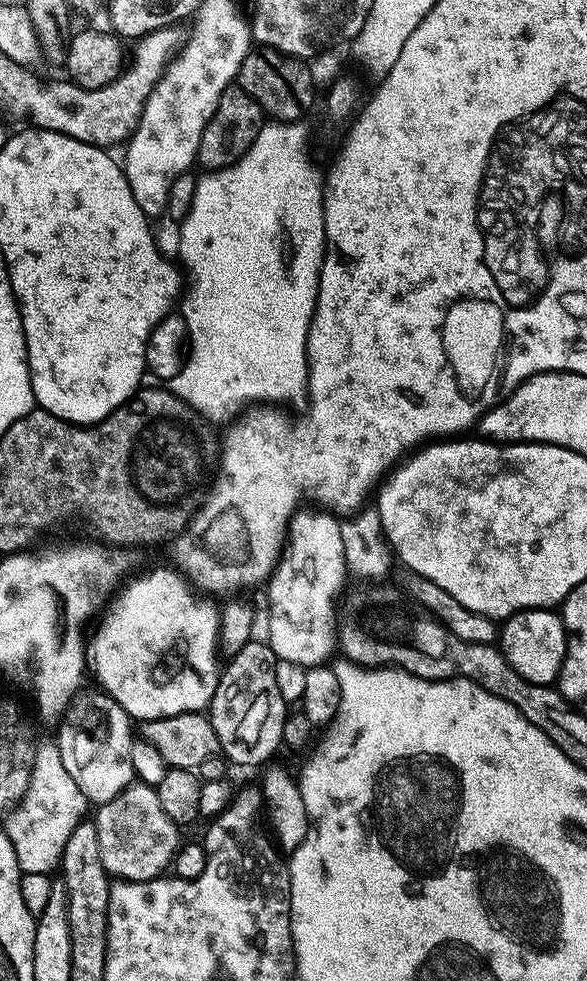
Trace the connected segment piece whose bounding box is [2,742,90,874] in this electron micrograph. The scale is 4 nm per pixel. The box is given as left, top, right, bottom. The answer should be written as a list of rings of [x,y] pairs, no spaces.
[[[55,743],[39,745],[32,760],[28,789],[15,807],[7,813],[8,821],[2,824],[2,831],[14,846],[21,873],[55,873],[60,867],[60,859],[66,850],[70,834],[74,834],[82,817],[87,813],[84,811],[89,811],[89,808],[89,802],[82,790],[78,790],[78,785],[74,783],[74,778],[70,778],[66,766],[62,766],[62,754]]]

